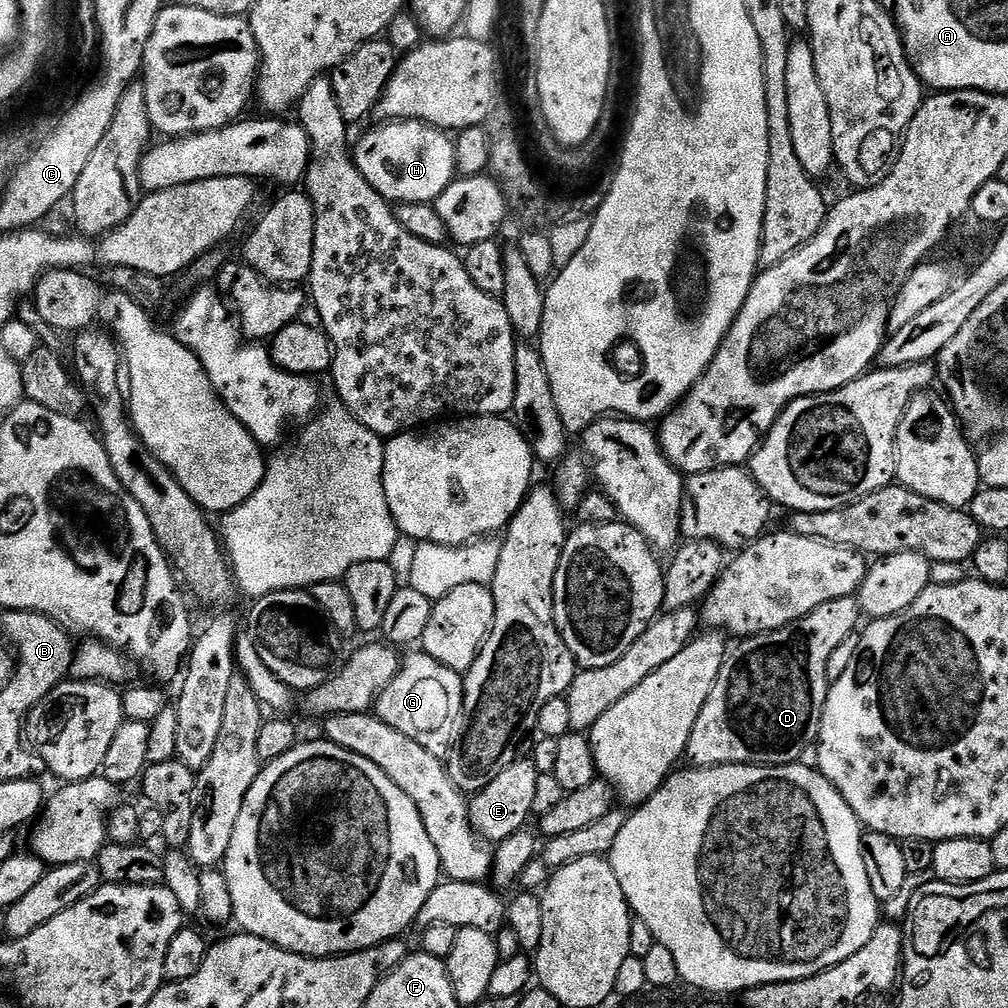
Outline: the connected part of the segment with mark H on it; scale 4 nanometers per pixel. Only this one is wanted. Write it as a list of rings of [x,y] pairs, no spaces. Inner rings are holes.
[[[393,120],[381,123],[354,144],[356,169],[378,190],[378,194],[396,204],[431,204],[457,179],[456,145],[449,133],[417,120]]]

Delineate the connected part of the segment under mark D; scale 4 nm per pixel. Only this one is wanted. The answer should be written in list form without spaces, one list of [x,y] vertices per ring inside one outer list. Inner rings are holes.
[[[856,596],[846,598],[834,598],[818,610],[810,610],[801,620],[796,620],[792,624],[786,625],[773,632],[762,632],[739,641],[736,649],[729,651],[724,657],[724,665],[714,682],[714,690],[706,698],[706,706],[702,706],[702,714],[698,714],[698,722],[694,722],[694,730],[690,734],[690,742],[686,753],[687,759],[692,759],[691,763],[697,768],[717,768],[723,764],[763,764],[765,766],[775,766],[778,764],[795,764],[801,759],[804,751],[811,749],[820,739],[820,723],[822,722],[822,710],[826,706],[830,681],[826,674],[826,662],[830,662],[830,654],[834,654],[837,646],[842,646],[848,636],[857,631],[856,623],[862,620],[860,602]]]

